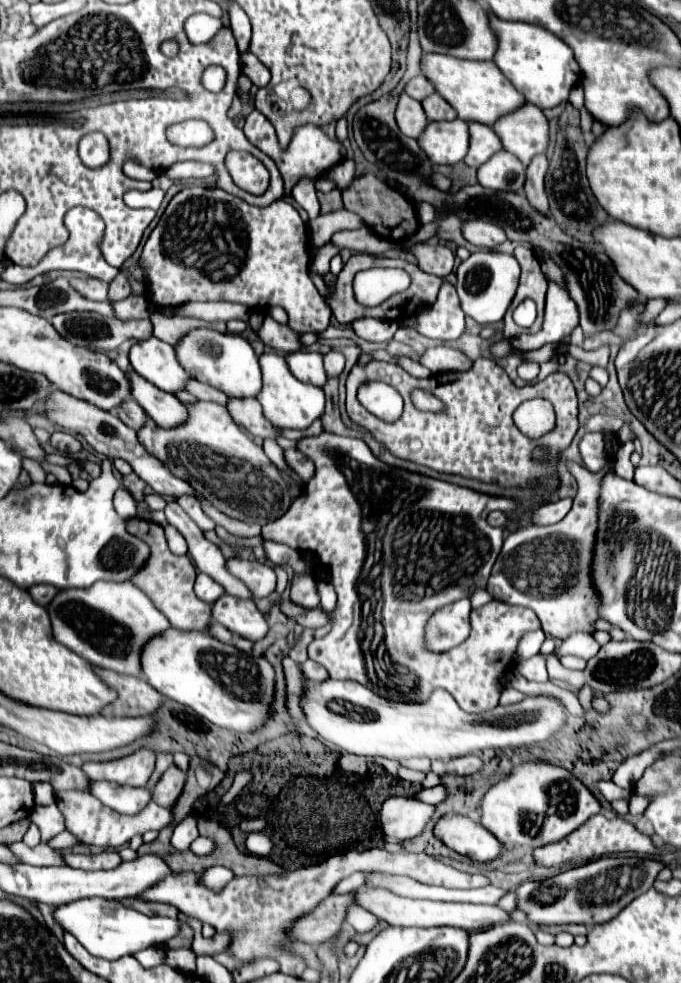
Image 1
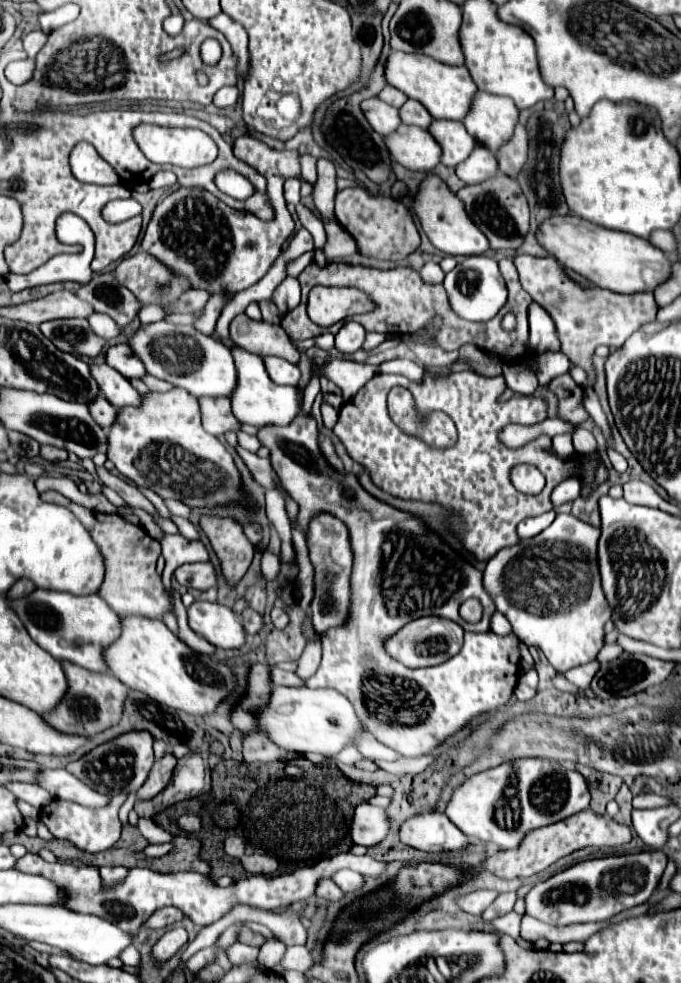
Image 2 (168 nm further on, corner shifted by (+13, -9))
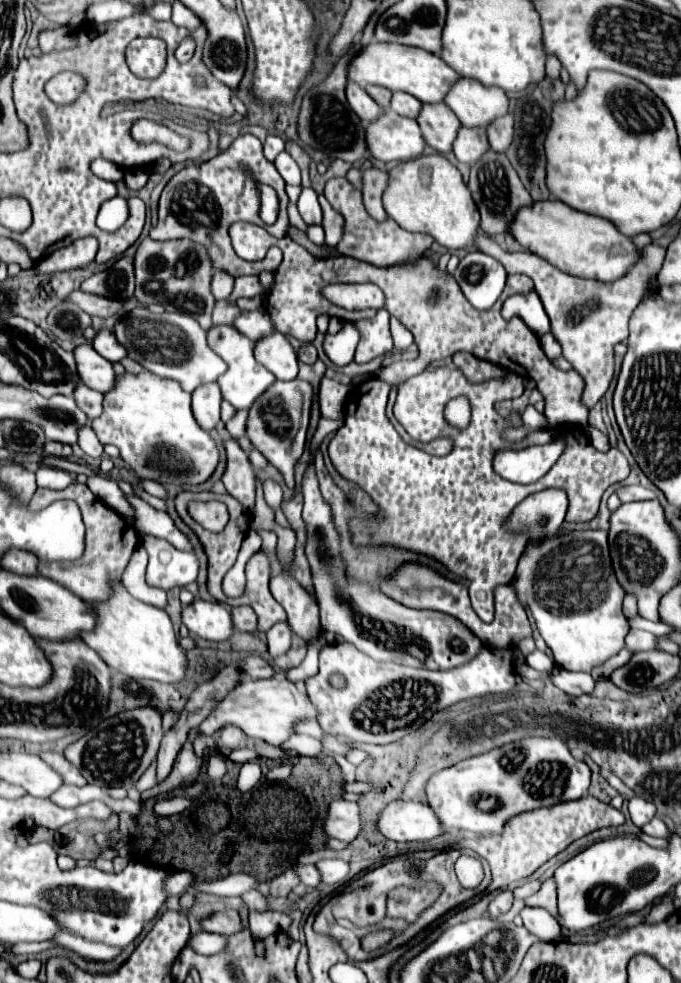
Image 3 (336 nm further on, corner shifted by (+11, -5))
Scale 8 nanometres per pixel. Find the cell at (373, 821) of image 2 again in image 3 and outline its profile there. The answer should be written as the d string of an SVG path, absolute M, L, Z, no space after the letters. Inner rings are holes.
M347 800L329 802L327 816L323 820L323 832L329 838L351 842L359 834L359 830L361 830L359 808L355 802L347 802Z

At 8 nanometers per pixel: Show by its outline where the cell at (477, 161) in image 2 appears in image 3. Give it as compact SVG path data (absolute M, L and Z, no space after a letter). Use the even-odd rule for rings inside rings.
M461 126L457 132L457 140L453 142L453 152L459 162L473 164L489 150L485 128L465 128Z

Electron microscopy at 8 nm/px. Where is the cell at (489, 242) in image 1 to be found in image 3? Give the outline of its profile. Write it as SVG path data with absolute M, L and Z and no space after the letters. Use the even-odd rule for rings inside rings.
M441 154L419 156L391 168L383 192L383 208L401 228L431 234L441 246L453 250L469 246L479 230L479 212L461 172Z

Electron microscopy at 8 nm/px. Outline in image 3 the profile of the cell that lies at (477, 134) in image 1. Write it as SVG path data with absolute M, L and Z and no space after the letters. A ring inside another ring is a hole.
M423 104L421 112L417 116L417 124L421 128L421 134L425 142L435 148L441 154L451 152L453 140L457 136L457 128L461 128L461 122L445 104Z

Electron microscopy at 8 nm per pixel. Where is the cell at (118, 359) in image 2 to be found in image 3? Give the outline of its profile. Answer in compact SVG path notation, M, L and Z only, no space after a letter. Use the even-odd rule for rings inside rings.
M101 328L101 330L95 334L91 346L93 346L103 358L107 358L109 362L119 362L121 358L125 358L125 348L121 348L121 344L117 342L115 334L113 334L109 328Z

